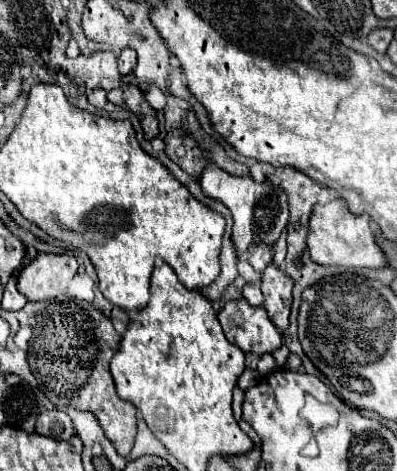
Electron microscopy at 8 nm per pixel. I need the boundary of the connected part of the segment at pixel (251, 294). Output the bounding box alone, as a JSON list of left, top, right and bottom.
[243,281,263,305]

